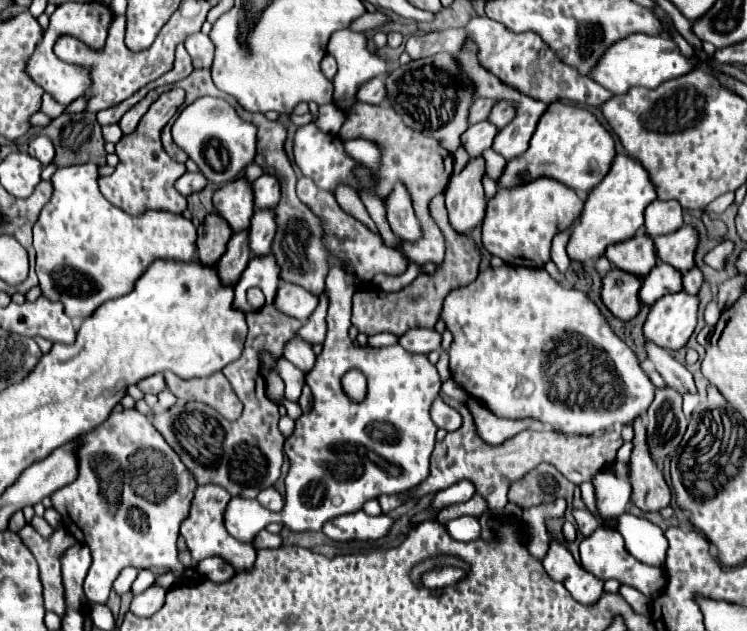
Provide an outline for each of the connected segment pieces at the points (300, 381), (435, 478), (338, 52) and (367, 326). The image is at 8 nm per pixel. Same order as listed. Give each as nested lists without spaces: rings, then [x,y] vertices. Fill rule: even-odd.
[[[280,358],[276,362],[276,372],[280,374],[282,382],[284,382],[284,396],[292,402],[296,402],[300,398],[302,386],[304,386],[304,372],[298,370],[290,360]]]
[[[444,396],[444,402],[454,406],[462,414],[462,426],[456,432],[446,434],[442,442],[436,442],[436,448],[430,458],[430,476],[420,486],[398,496],[378,496],[382,512],[390,512],[398,508],[408,498],[420,498],[430,492],[444,490],[460,480],[470,480],[476,486],[476,492],[490,504],[490,508],[500,510],[500,506],[506,504],[506,488],[518,478],[522,478],[524,472],[530,472],[538,464],[542,462],[552,464],[572,484],[582,484],[590,480],[594,474],[598,474],[602,468],[610,466],[614,462],[616,450],[622,446],[622,438],[618,432],[584,436],[584,434],[556,434],[556,432],[544,432],[544,430],[542,432],[524,430],[500,446],[488,446],[476,436],[474,420],[468,408],[448,396]]]
[[[352,30],[334,32],[332,38],[329,39],[326,51],[328,54],[332,54],[338,62],[338,74],[334,76],[334,100],[342,112],[346,112],[356,102],[354,94],[362,82],[366,82],[378,74],[390,72],[390,66],[384,60],[380,60],[378,56],[374,56],[366,50],[366,36],[360,32],[352,32]]]
[[[438,194],[432,198],[430,216],[436,220],[436,224],[440,226],[444,240],[446,240],[444,262],[436,266],[434,274],[418,276],[412,284],[408,284],[406,288],[402,288],[398,292],[384,292],[380,288],[376,288],[374,284],[364,284],[364,288],[358,286],[358,290],[354,292],[354,304],[352,304],[352,324],[358,328],[358,332],[362,332],[366,336],[374,336],[378,332],[390,332],[394,336],[400,336],[410,328],[434,328],[434,324],[438,322],[440,306],[442,306],[442,300],[446,298],[446,294],[454,288],[470,284],[478,276],[480,250],[472,242],[468,242],[466,236],[456,234],[452,230],[452,226],[448,224],[448,214],[444,208],[444,194]]]

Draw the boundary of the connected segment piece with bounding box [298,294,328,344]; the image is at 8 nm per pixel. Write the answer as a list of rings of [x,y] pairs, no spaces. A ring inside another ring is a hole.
[[[322,294],[316,310],[306,320],[306,324],[298,330],[298,336],[304,342],[308,342],[308,344],[322,344],[324,342],[324,336],[326,336],[326,308],[328,308],[328,302]]]

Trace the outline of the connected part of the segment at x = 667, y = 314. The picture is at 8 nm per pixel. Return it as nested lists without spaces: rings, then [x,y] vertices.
[[[668,294],[652,304],[642,326],[644,338],[664,350],[680,350],[696,328],[698,296]]]

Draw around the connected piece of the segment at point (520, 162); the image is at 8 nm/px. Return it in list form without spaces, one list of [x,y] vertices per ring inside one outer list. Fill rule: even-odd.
[[[552,102],[544,112],[544,118],[540,118],[538,122],[528,150],[506,164],[496,184],[498,188],[514,188],[546,176],[566,184],[572,190],[588,192],[592,190],[592,186],[598,186],[602,182],[604,174],[610,170],[614,156],[616,150],[612,136],[588,110]]]

